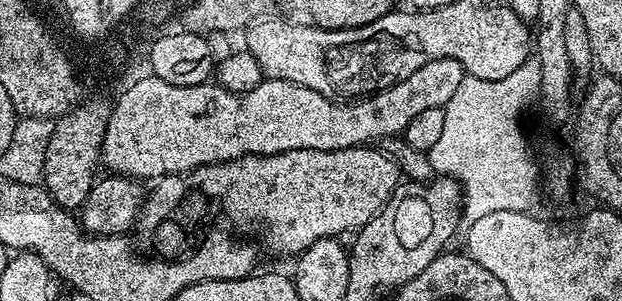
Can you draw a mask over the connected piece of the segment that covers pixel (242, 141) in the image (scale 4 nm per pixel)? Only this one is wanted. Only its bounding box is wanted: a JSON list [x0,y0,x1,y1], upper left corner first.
[102,58,464,180]

